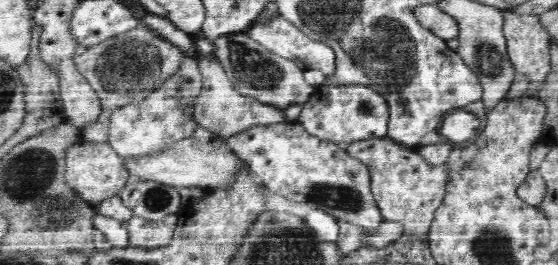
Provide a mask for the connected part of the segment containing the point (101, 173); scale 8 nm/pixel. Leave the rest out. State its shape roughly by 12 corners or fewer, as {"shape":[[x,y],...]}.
{"shape":[[83,136],[66,151],[65,178],[95,206],[126,185],[123,157]]}

